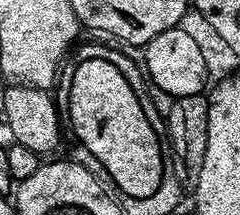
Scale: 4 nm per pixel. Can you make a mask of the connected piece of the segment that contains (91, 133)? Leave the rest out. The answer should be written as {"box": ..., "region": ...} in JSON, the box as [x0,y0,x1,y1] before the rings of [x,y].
{"box":[70,61,164,197],"region":[[[90,61],[82,69],[72,69],[70,76],[70,125],[74,128],[77,144],[83,145],[107,168],[115,180],[119,194],[127,197],[150,197],[162,189],[162,165],[164,169],[164,145],[158,142],[158,133],[142,106],[142,97],[132,89],[126,89],[126,81],[102,65],[102,61]]]}

